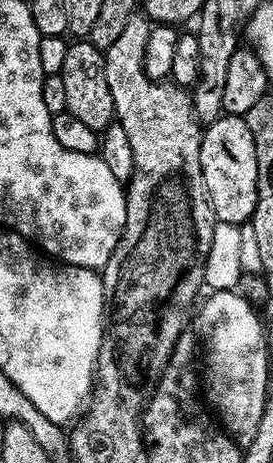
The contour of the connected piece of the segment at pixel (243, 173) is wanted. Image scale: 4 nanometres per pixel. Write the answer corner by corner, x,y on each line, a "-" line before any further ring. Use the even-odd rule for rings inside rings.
220,114
202,129
199,165
212,217
221,223
246,225
257,206
257,154
253,134
244,117

